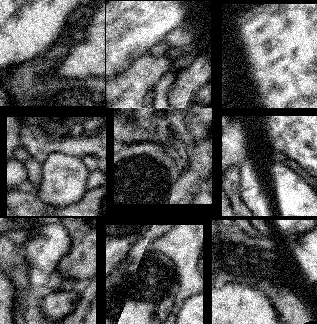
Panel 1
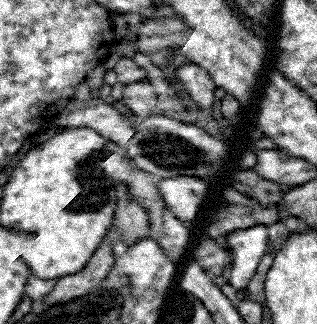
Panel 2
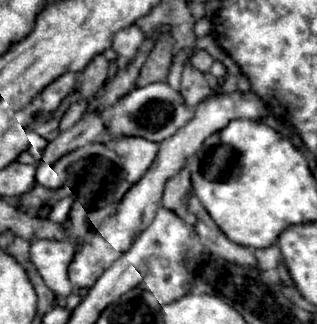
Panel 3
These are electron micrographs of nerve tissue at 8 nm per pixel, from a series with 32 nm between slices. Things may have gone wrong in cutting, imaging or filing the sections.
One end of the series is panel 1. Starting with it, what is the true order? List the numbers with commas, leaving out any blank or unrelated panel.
1, 3, 2

